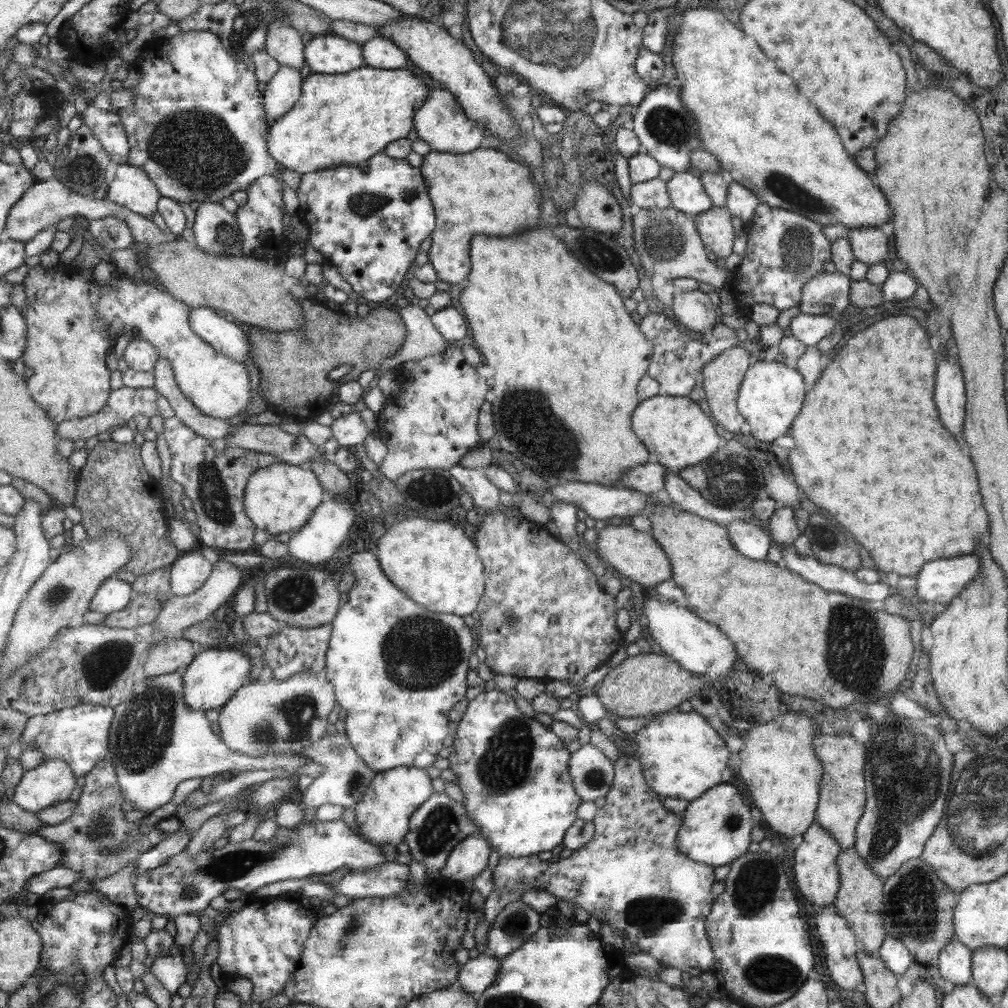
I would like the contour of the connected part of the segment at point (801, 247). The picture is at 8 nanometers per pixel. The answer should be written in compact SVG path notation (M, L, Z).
M763 202L758 204L750 222L751 226L746 233L745 256L733 270L733 279L729 284L734 301L743 307L751 307L753 304L769 304L778 311L797 307L802 300L801 286L803 286L803 281L813 277L814 274L823 272L823 262L831 261L832 244L830 239L823 236L823 226L804 215L770 207Z

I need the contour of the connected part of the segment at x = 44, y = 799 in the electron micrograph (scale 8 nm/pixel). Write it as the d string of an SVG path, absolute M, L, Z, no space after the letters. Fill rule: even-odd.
M50 758L38 768L26 772L22 782L15 788L11 801L27 812L38 814L57 804L71 801L71 796L78 788L79 782L80 780L75 776L75 772L71 770L68 762L62 761L60 758Z

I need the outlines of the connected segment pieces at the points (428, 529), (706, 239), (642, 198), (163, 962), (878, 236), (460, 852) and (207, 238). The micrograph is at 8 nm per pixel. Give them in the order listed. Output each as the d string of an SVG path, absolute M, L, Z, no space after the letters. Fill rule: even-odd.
M425 515L409 518L397 518L387 522L386 531L377 541L378 565L383 574L400 591L404 591L407 598L414 600L418 604L427 606L427 610L435 610L441 614L454 614L467 616L475 610L479 598L483 592L483 580L485 570L481 570L481 562L477 558L478 550L475 545L463 532L463 525L453 522L443 522L442 520L427 519Z
M712 204L705 213L692 216L703 246L707 246L713 254L723 259L731 254L731 244L735 240L729 213L724 206L716 207Z
M659 177L631 184L630 198L634 210L641 208L665 210L671 206L666 191L666 182L659 179Z
M172 946L168 952L165 956L154 958L149 969L163 988L174 994L183 994L187 989L187 962L183 962L183 954L176 946Z
M878 227L848 229L846 239L855 261L863 264L879 263L887 254L887 238Z
M476 834L469 835L453 846L445 864L439 869L440 876L459 884L467 878L472 879L485 868L491 851L481 837Z
M200 202L195 210L192 226L194 246L207 254L221 256L241 255L242 234L234 213L228 212L219 202Z

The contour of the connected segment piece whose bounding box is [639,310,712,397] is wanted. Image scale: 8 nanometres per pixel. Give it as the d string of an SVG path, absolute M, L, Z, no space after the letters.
M667 310L659 314L647 313L639 322L643 335L654 345L654 355L647 375L658 382L658 394L661 396L687 397L699 379L701 370L712 357L712 352L705 343L688 340L679 332L677 325L678 322L667 313Z

